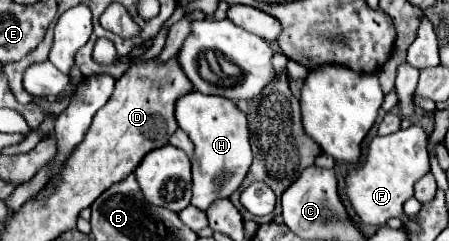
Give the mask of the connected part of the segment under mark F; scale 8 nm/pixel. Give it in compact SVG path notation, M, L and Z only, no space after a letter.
M419 125L399 129L397 133L375 137L367 147L367 159L359 169L351 169L345 177L345 193L361 223L385 225L387 219L403 219L403 203L413 197L413 185L429 171L427 133Z

